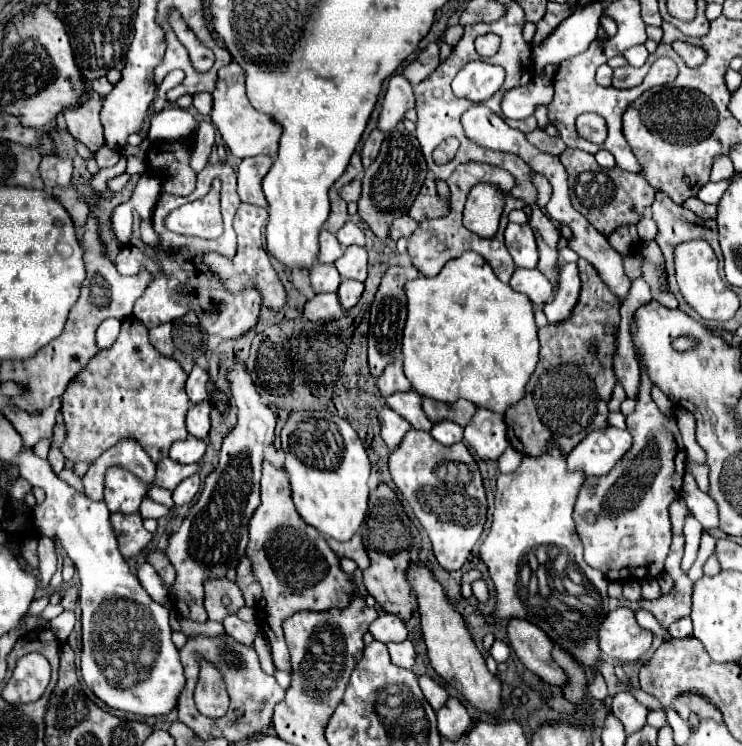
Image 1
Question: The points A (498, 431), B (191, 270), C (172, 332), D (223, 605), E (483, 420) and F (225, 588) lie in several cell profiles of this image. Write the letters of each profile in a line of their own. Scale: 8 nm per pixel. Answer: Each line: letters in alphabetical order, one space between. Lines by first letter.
A E
B
C
D F

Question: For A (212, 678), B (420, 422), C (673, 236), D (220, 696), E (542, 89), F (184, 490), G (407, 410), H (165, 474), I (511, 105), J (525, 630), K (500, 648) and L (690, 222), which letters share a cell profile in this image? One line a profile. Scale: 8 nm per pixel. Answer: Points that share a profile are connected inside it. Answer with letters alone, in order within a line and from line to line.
A D
B G
C L
E I
F
H
J
K

